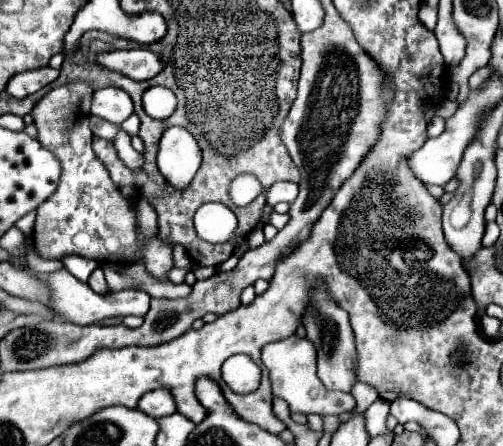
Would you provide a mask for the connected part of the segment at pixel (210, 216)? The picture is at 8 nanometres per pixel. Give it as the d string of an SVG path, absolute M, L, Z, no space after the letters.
M206 203L194 217L196 233L208 243L232 243L234 255L242 257L248 249L246 239L238 237L236 215L222 203Z

